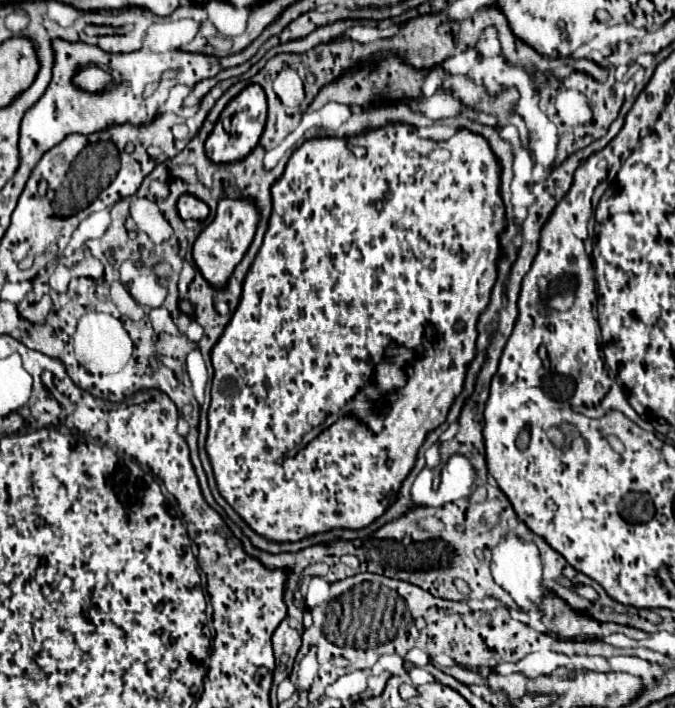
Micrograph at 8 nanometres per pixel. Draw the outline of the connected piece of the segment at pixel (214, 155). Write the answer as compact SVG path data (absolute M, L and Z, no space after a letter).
M250 85L246 87L236 99L232 99L224 113L220 115L214 131L210 133L208 141L206 141L206 155L214 161L214 163L234 163L242 159L258 145L258 139L264 131L264 123L266 123L266 95L262 91L260 85Z

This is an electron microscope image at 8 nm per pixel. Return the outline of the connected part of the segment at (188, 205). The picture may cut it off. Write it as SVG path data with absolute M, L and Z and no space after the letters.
M182 195L178 199L178 213L180 217L186 219L194 219L194 221L202 221L208 217L208 205L192 195Z

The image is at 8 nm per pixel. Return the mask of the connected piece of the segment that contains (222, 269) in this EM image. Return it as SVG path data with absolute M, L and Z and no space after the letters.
M222 199L218 203L214 221L198 235L192 249L196 267L214 289L226 289L226 281L230 279L234 267L240 263L240 259L244 257L246 249L254 239L258 221L260 221L260 209L252 199Z

